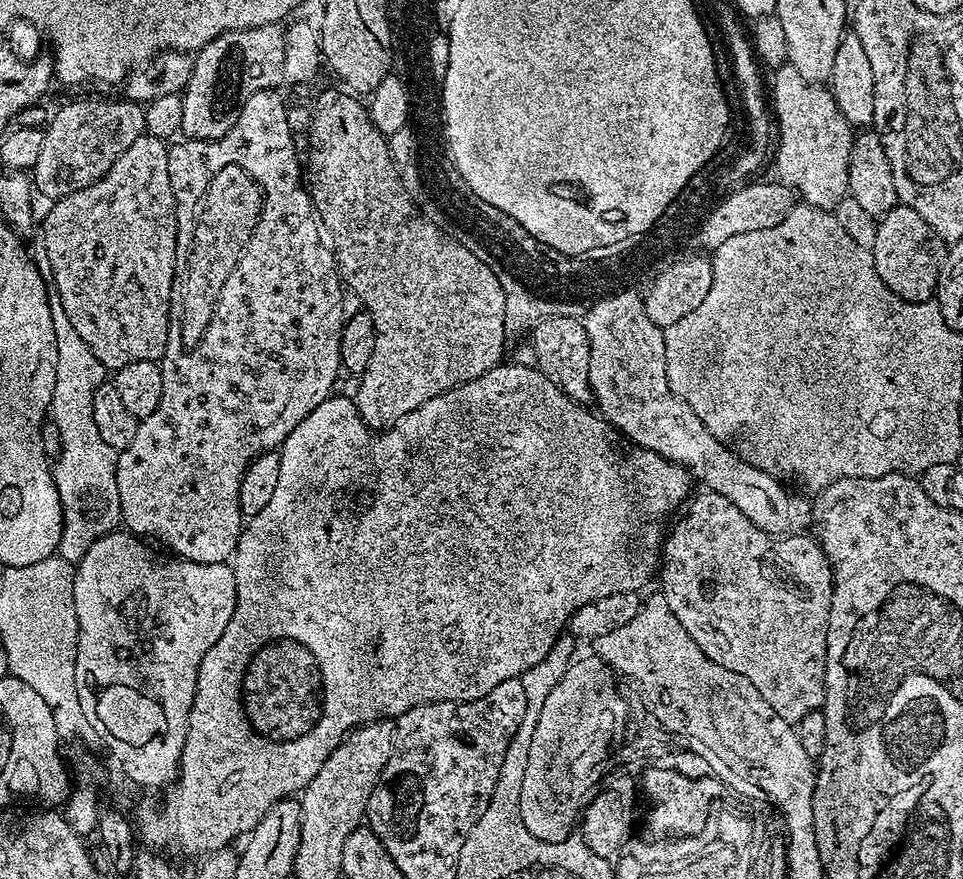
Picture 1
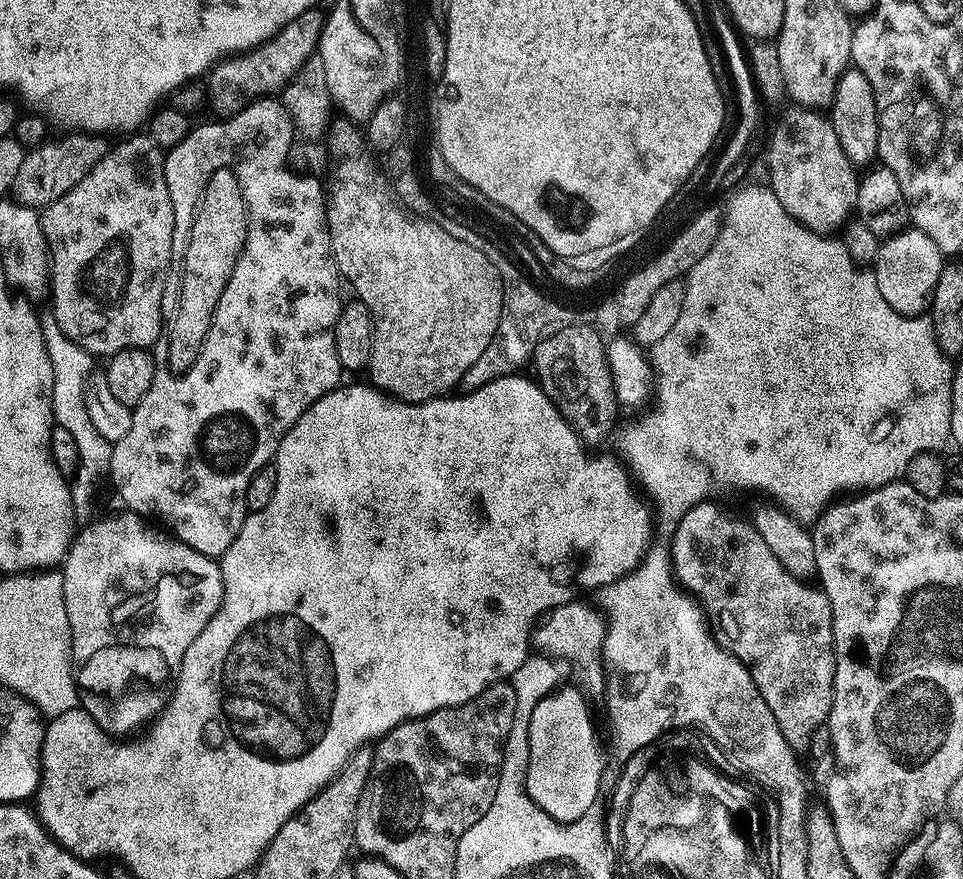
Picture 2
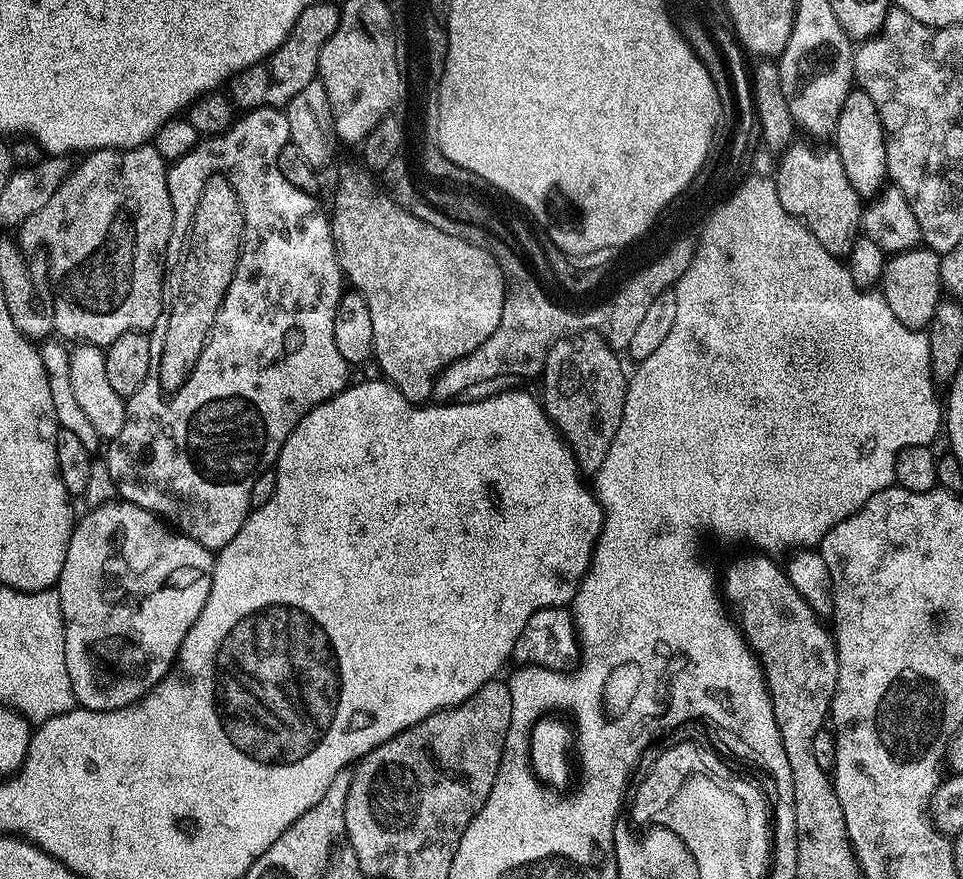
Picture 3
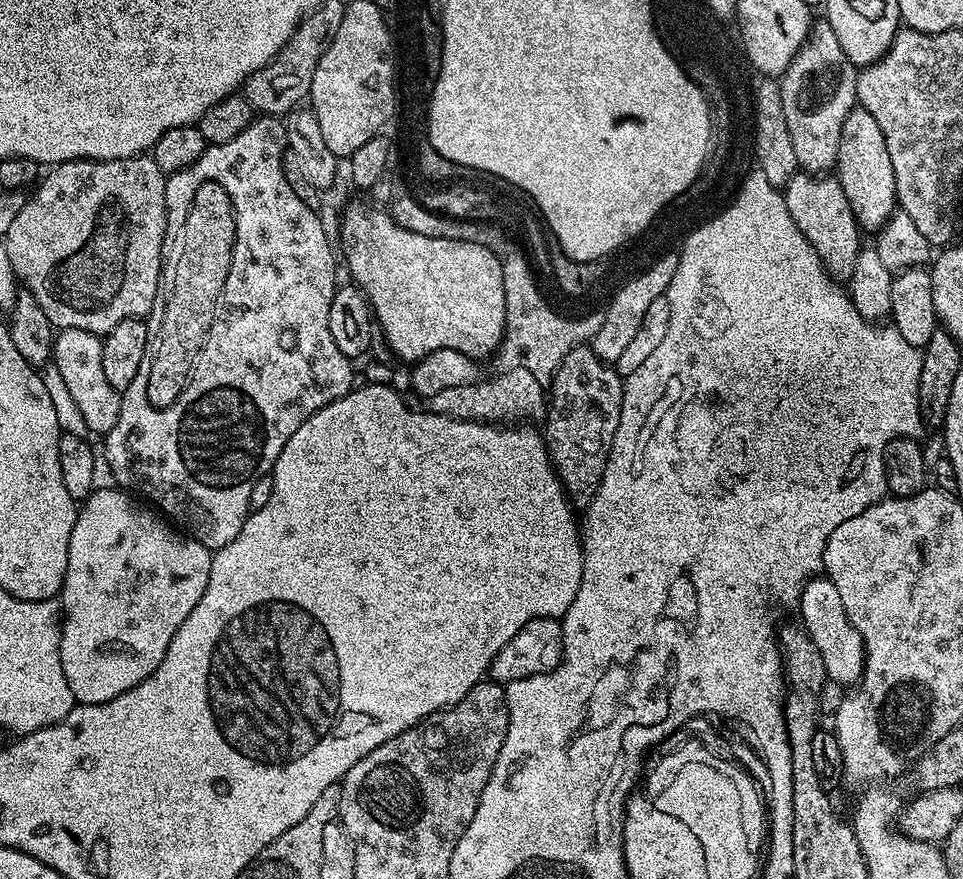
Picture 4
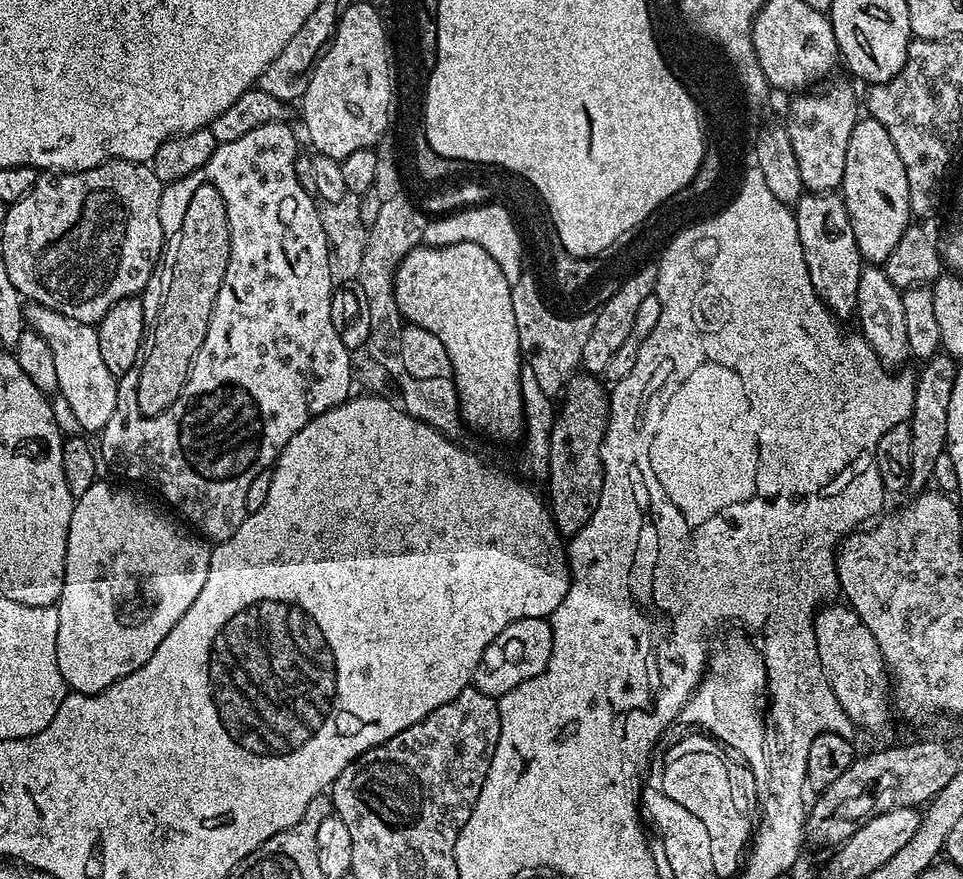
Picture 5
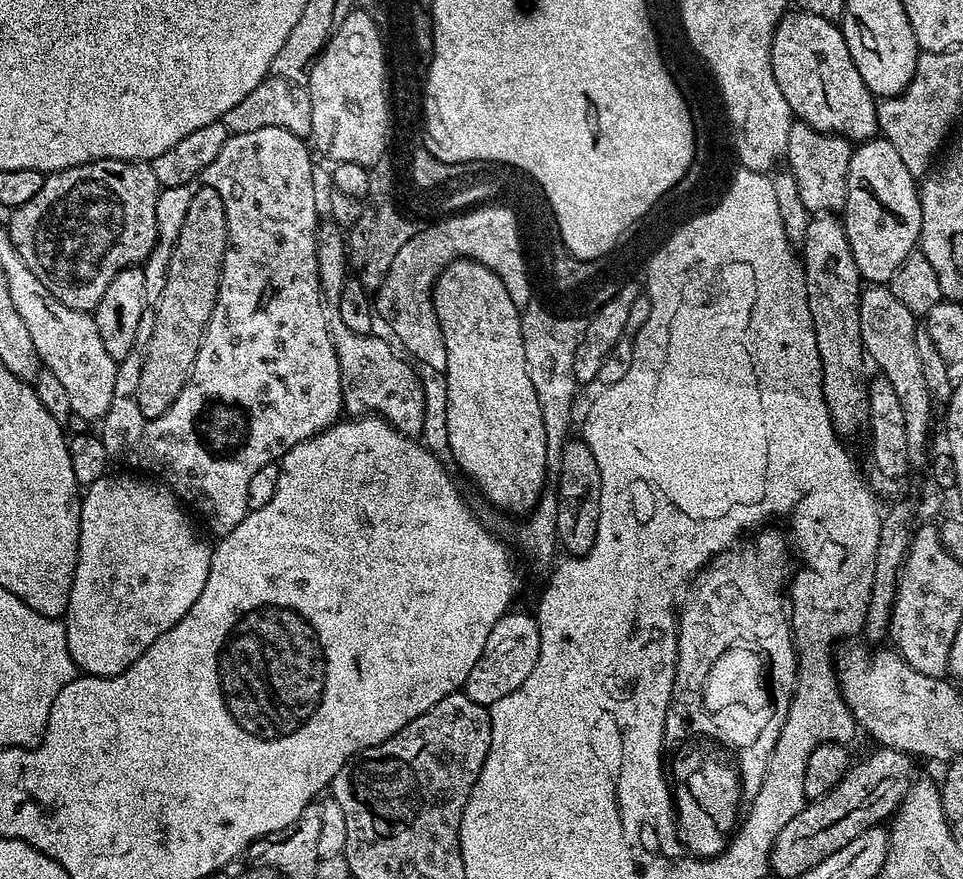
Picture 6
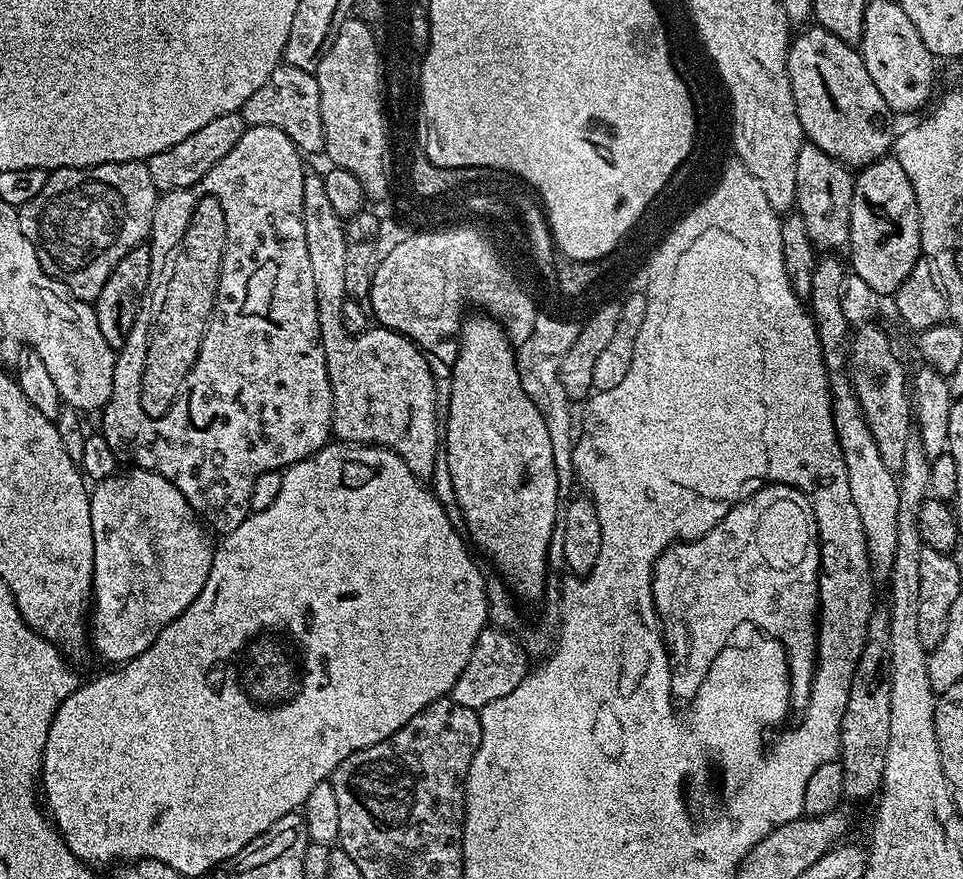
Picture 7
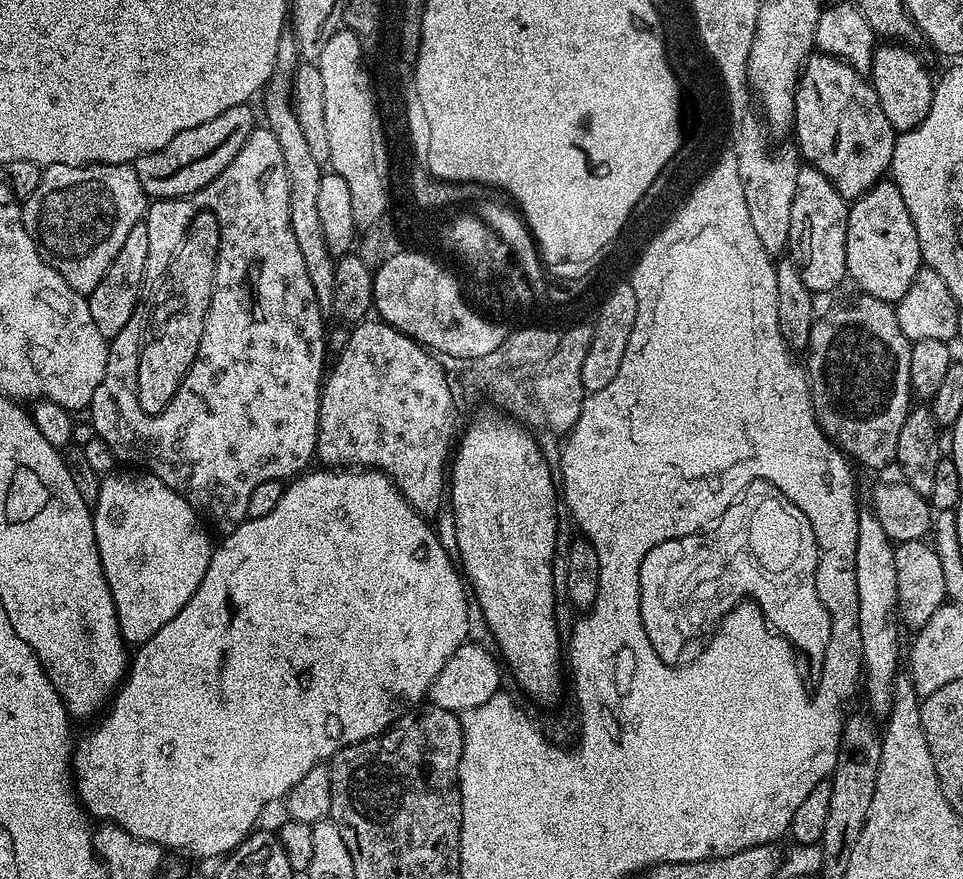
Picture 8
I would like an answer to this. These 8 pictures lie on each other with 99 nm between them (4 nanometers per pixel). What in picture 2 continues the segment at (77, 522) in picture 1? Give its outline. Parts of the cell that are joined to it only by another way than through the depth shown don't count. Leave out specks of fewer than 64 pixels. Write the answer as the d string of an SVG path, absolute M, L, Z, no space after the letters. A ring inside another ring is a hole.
M44 306L39 309L40 325L44 341L50 354L50 366L54 366L54 398L52 399L52 418L59 427L70 430L74 442L78 445L78 458L76 466L70 476L72 501L76 511L77 521L88 522L93 519L92 511L96 508L96 499L100 496L100 487L106 484L110 476L110 458L112 445L94 426L90 413L86 410L86 390L88 382L94 375L92 363L94 357L78 342L71 340L58 326L58 318L54 318L51 307Z

